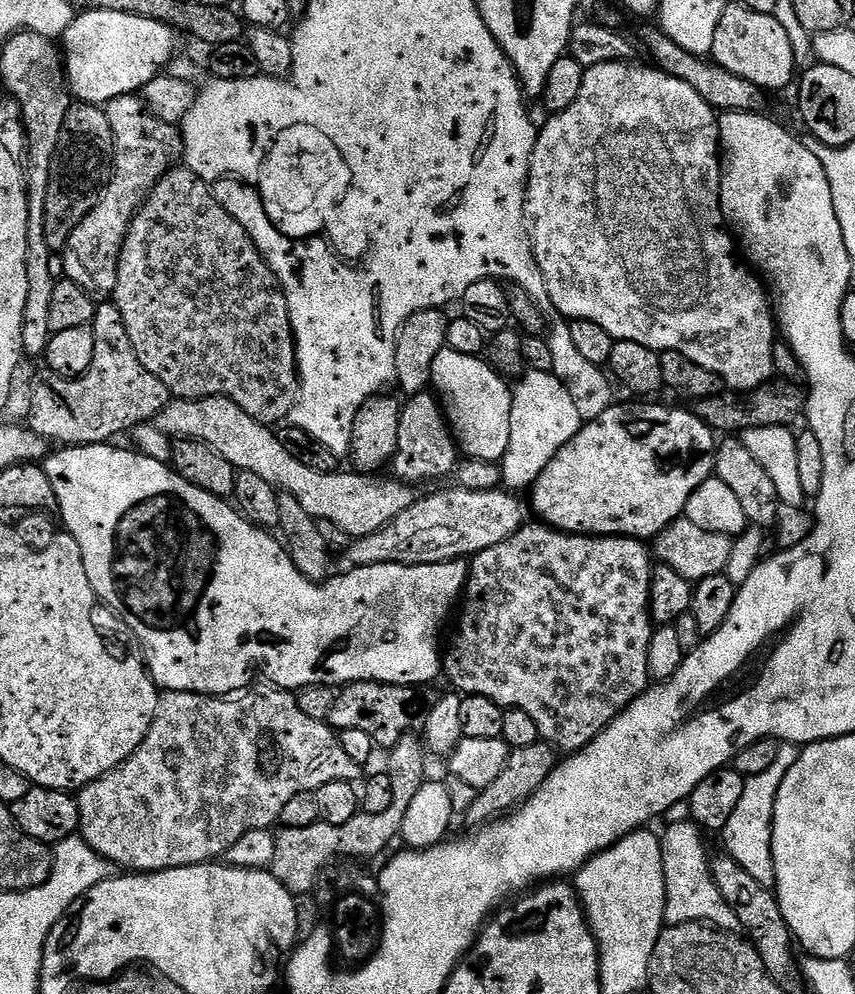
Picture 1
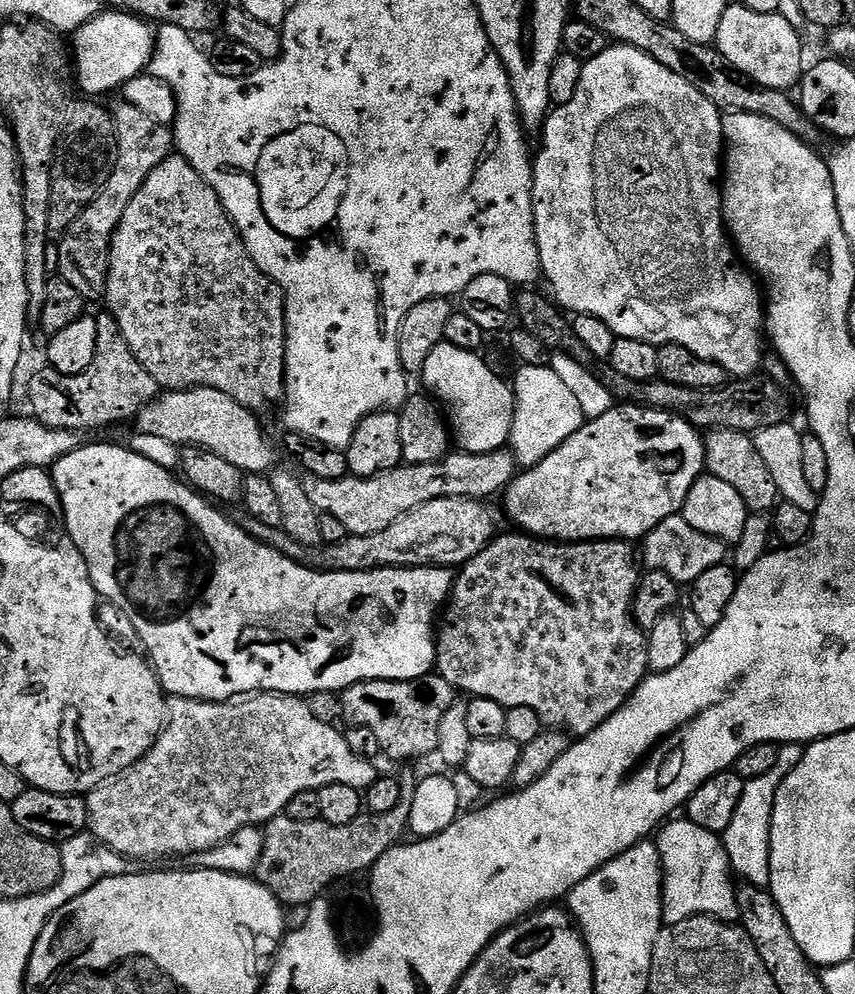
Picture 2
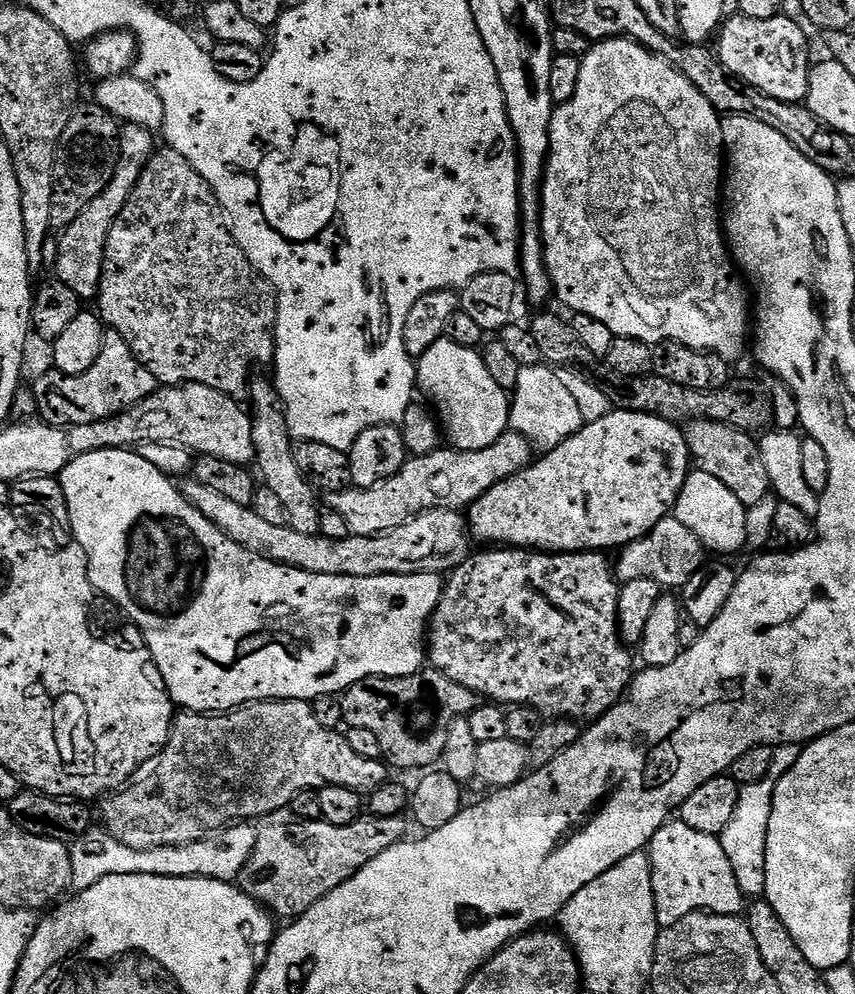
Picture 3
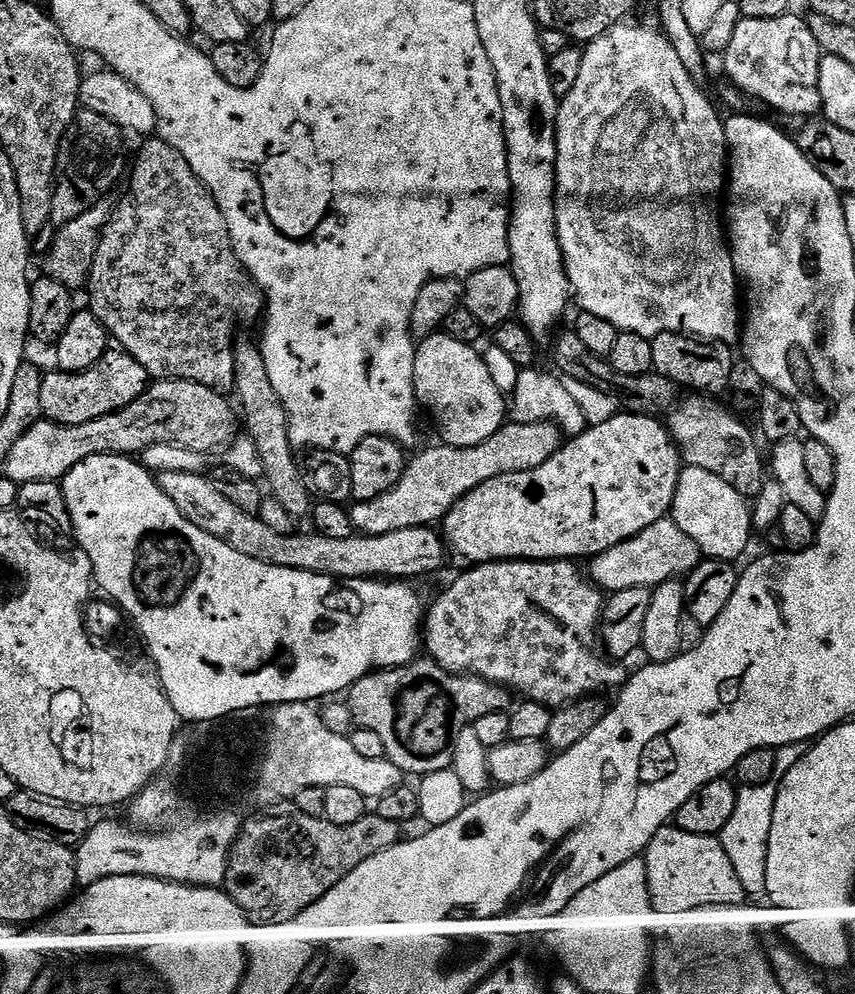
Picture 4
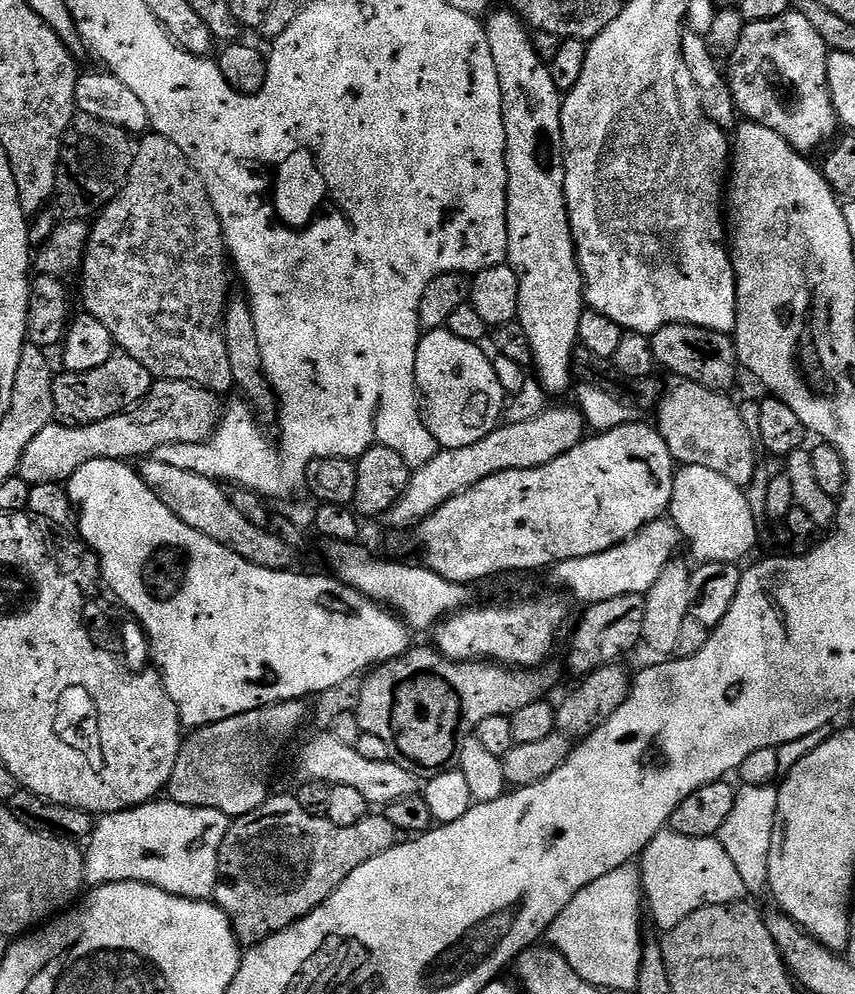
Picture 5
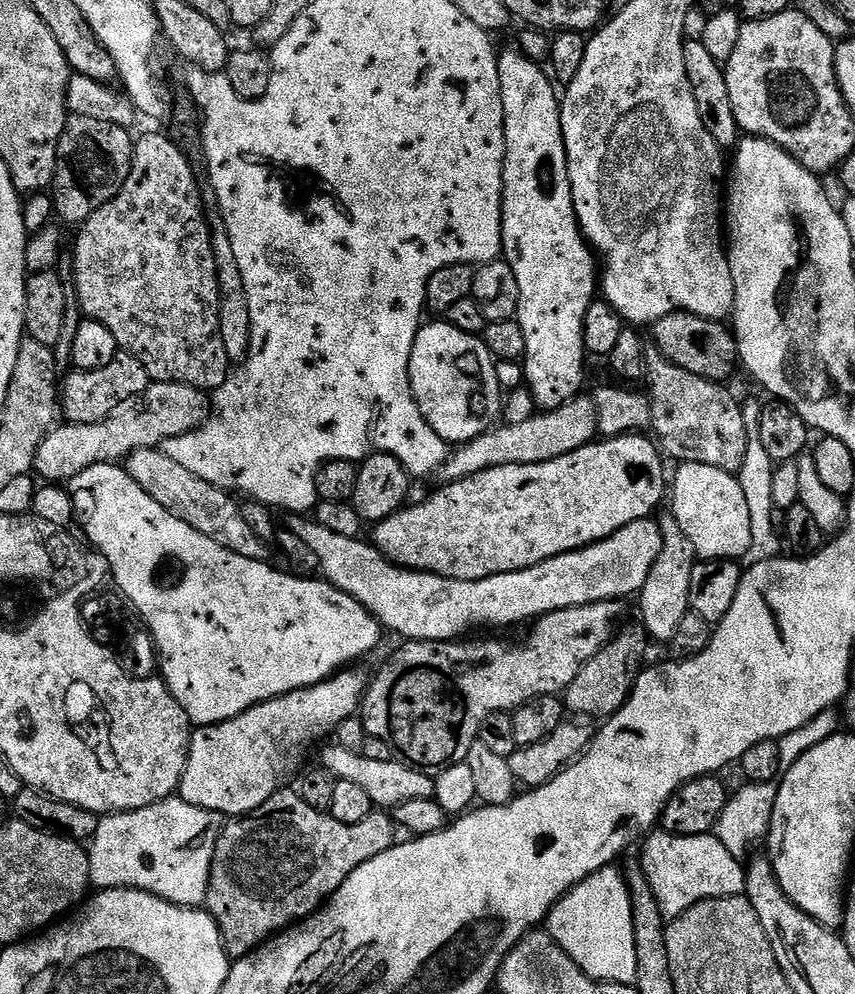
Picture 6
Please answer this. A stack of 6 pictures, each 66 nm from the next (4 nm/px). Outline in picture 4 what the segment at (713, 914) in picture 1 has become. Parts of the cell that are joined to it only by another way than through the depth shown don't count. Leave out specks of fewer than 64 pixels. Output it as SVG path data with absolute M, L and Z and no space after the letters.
M666 826L654 834L642 859L646 866L652 910L657 917L675 918L702 906L745 903L742 882L738 882L738 874L715 836L686 834L678 827Z

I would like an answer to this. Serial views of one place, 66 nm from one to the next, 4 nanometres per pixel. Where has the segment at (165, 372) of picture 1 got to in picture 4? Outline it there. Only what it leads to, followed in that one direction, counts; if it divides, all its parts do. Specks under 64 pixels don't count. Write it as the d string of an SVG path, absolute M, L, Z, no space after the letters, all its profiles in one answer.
M148 138L143 141L140 148L140 161L131 165L130 179L127 181L128 193L120 200L120 205L111 209L108 221L104 227L102 238L98 242L98 254L94 254L94 266L90 272L86 295L88 295L87 307L102 322L102 326L108 331L109 337L119 347L126 349L134 359L142 362L142 366L148 371L153 381L157 380L189 380L198 382L202 386L210 386L210 390L231 393L236 387L236 374L234 370L234 341L237 339L236 323L252 324L265 315L266 305L264 294L260 291L254 278L242 266L238 254L232 245L230 230L226 226L226 218L210 190L194 174L190 162L174 150L165 140L159 138Z

